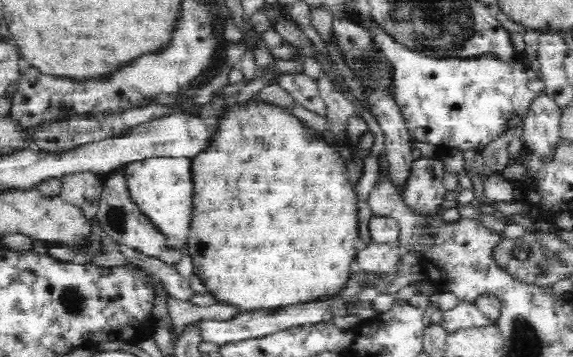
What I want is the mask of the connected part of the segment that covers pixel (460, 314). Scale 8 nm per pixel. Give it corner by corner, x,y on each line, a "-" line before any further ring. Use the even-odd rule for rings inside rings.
461,301
454,309
443,312
441,327
447,334
453,334
461,329
499,327
498,320
491,320
479,308
475,302

